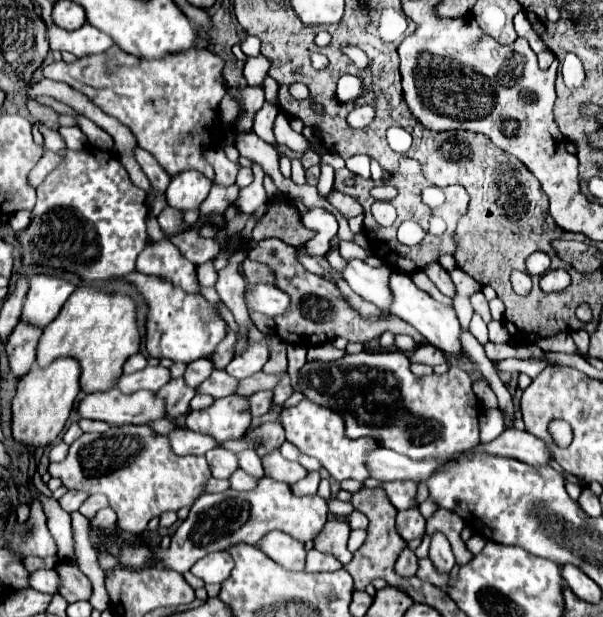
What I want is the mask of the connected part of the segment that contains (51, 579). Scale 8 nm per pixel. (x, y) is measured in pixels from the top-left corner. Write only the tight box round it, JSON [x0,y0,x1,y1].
[28,571,58,595]

